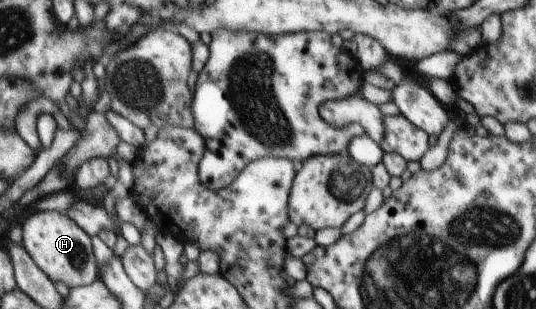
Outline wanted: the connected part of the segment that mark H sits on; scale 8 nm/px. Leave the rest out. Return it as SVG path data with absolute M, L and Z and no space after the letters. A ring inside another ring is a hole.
M35 210L29 212L20 222L23 227L22 245L35 264L53 282L61 282L72 289L90 285L99 278L91 236L81 230L81 227L65 213Z

